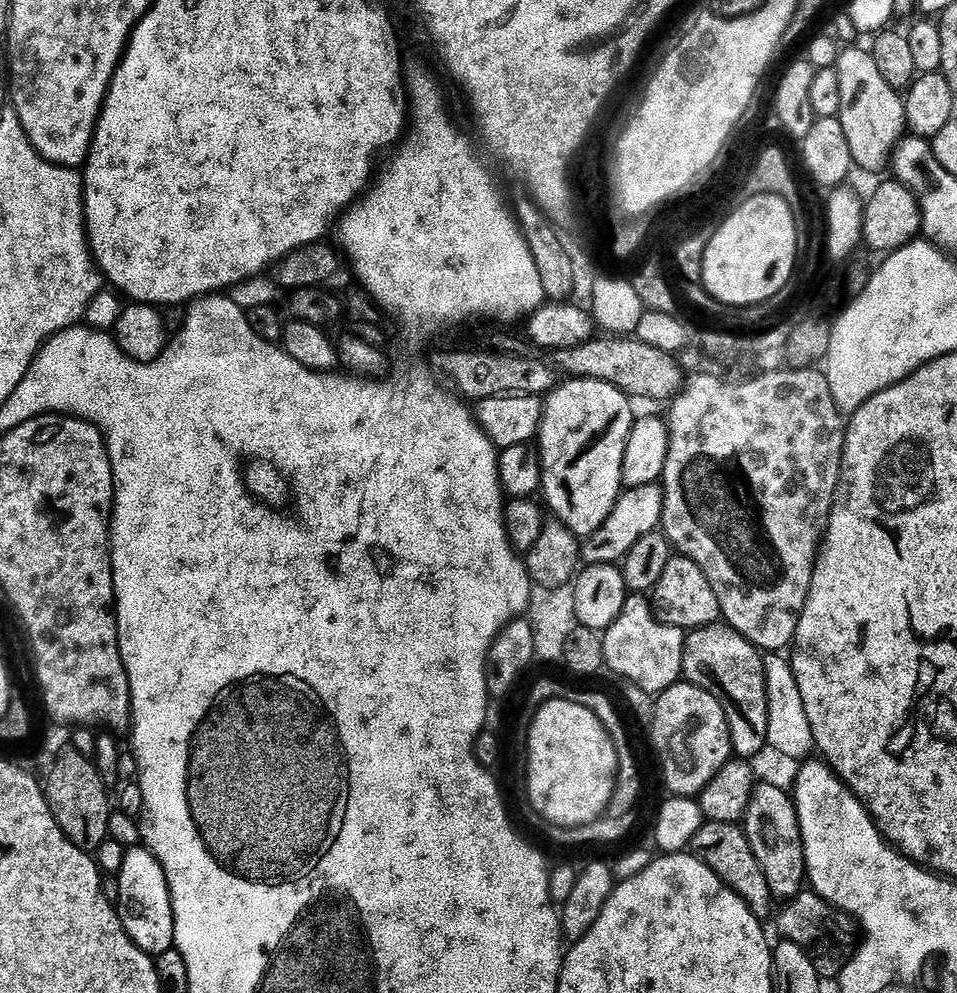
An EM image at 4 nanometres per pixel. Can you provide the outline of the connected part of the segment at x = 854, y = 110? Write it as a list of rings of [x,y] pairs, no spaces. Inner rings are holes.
[[[845,47],[837,60],[835,70],[842,82],[842,110],[838,119],[842,122],[842,130],[846,130],[846,140],[850,142],[853,165],[864,172],[880,172],[884,167],[887,169],[893,163],[894,153],[906,136],[908,120],[905,97],[892,88],[890,82],[886,82],[886,78],[882,78],[878,62],[874,62],[867,47]]]

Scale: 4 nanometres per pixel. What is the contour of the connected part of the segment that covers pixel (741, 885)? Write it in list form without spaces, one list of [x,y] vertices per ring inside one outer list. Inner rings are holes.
[[[706,822],[698,830],[697,836],[691,842],[691,851],[700,857],[700,860],[714,874],[718,874],[720,881],[728,888],[735,890],[749,904],[752,913],[762,922],[773,919],[774,897],[770,890],[770,882],[766,882],[766,874],[762,874],[762,866],[758,866],[758,858],[754,858],[754,850],[750,850],[748,836],[740,824],[726,822]]]

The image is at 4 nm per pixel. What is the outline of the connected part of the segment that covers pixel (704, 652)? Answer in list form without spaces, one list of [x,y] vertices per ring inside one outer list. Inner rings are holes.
[[[724,622],[707,624],[705,628],[691,629],[684,641],[683,679],[687,683],[714,694],[714,698],[718,698],[718,702],[723,706],[728,719],[728,729],[732,735],[733,753],[740,758],[753,758],[752,756],[756,756],[760,751],[765,751],[768,748],[770,714],[768,713],[768,691],[766,690],[764,659],[761,649],[754,647],[747,638],[742,634],[738,634]]]

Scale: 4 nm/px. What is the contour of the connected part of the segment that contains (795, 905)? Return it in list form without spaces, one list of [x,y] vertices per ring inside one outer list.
[[[805,890],[795,900],[785,903],[779,909],[780,936],[799,944],[812,957],[821,977],[835,977],[842,965],[853,955],[852,931],[857,931],[858,925],[851,916],[841,915],[832,905],[827,904],[821,896],[811,890]]]

